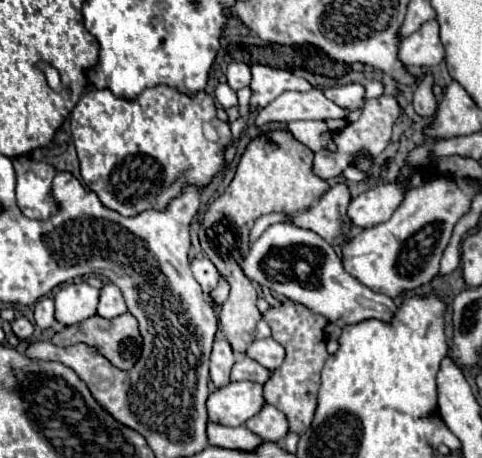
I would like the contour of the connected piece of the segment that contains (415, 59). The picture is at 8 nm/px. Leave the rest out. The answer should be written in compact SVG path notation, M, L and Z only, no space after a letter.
M436 19L424 23L420 31L408 35L400 43L400 61L406 67L434 67L444 59L444 47L438 37L440 25Z

